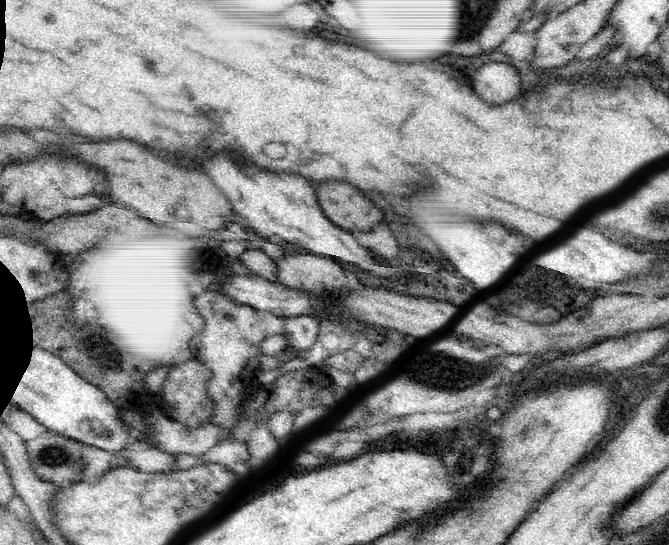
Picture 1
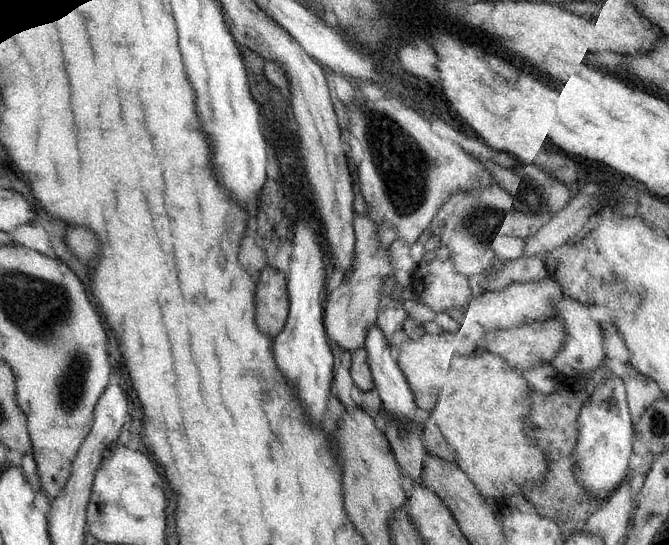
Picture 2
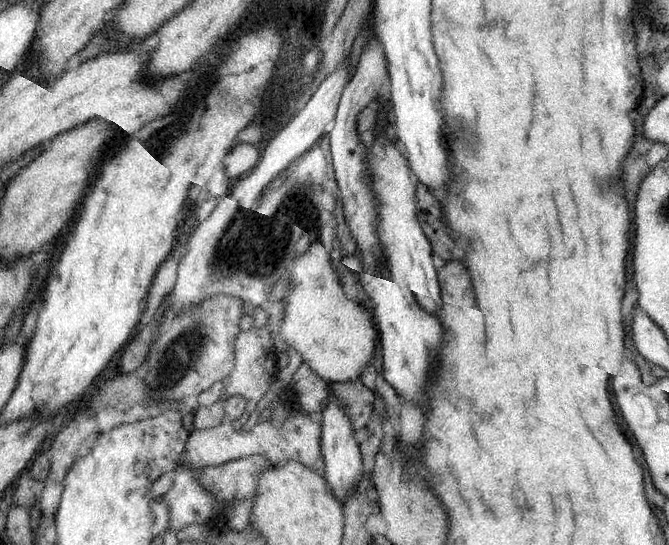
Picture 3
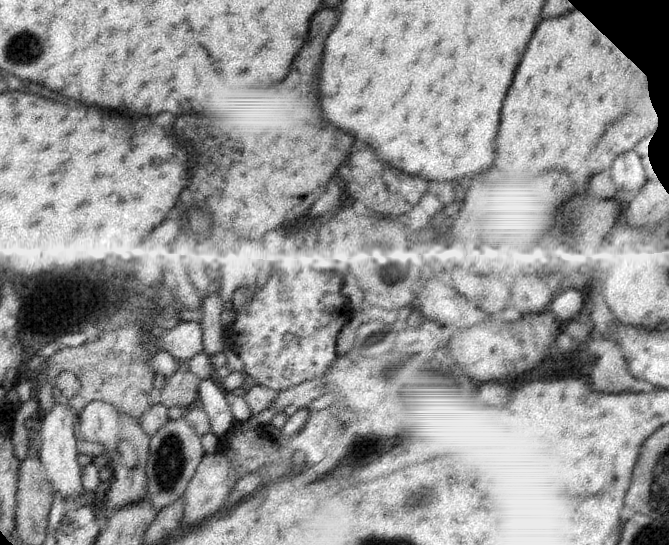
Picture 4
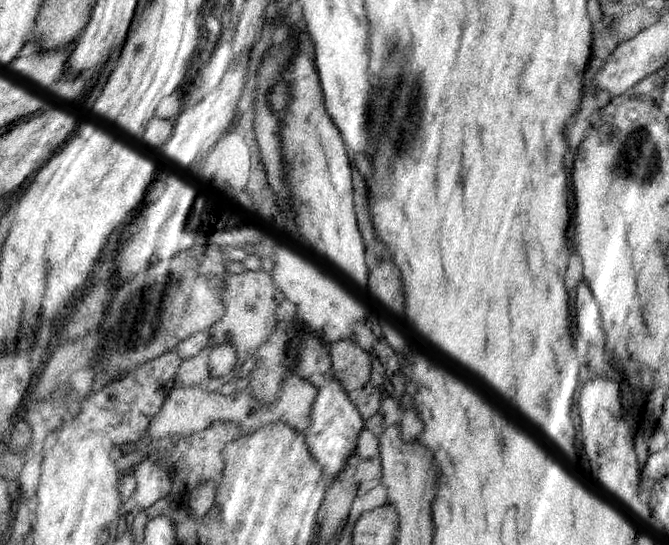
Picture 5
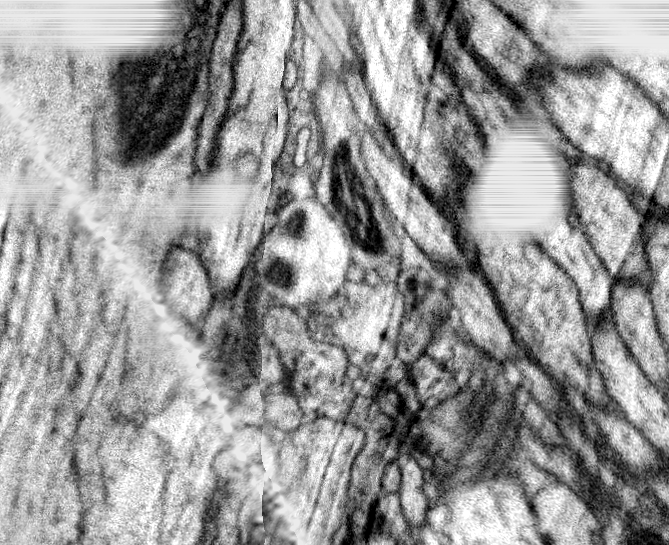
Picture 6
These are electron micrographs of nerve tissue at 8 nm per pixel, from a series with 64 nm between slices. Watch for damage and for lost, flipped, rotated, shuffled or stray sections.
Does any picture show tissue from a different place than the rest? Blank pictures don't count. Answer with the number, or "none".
4

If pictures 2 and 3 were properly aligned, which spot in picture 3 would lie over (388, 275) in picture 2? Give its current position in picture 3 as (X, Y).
(299, 334)

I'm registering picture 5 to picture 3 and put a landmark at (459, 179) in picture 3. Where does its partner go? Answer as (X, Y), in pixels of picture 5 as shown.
(393, 161)

